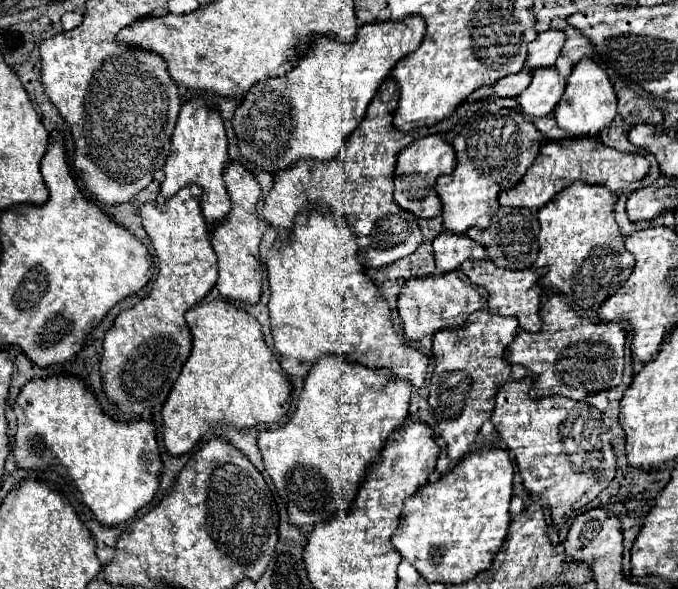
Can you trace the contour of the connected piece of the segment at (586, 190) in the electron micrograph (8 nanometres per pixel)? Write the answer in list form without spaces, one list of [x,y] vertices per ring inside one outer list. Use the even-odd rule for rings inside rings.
[[[574,182],[558,192],[538,212],[540,220],[540,252],[534,268],[548,268],[540,278],[542,288],[564,294],[566,302],[578,308],[598,310],[600,304],[616,294],[616,290],[628,280],[634,260],[624,250],[624,238],[614,222],[614,198],[604,186]]]

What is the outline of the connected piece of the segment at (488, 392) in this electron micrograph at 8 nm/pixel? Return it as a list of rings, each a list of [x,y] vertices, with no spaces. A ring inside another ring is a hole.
[[[486,310],[474,312],[466,324],[454,332],[442,330],[434,334],[434,372],[432,372],[432,382],[430,382],[430,396],[428,404],[432,406],[432,414],[436,418],[434,430],[438,436],[446,442],[448,448],[448,458],[452,462],[464,458],[468,450],[472,448],[480,426],[490,418],[494,410],[494,396],[500,390],[500,386],[510,378],[510,362],[506,360],[506,348],[514,340],[518,332],[518,322],[516,318],[506,318],[506,316],[492,316],[486,314]]]

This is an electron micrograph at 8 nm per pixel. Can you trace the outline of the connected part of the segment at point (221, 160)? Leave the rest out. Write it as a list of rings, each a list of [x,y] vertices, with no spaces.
[[[192,98],[180,108],[180,116],[172,134],[170,154],[164,166],[164,182],[160,184],[160,198],[172,198],[186,184],[198,184],[202,188],[202,216],[214,226],[222,222],[230,210],[230,198],[222,182],[222,174],[228,160],[228,140],[220,112],[214,106],[208,106],[200,98]]]

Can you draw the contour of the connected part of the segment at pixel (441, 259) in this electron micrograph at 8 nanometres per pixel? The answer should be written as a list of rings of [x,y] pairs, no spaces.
[[[442,232],[434,238],[432,246],[434,246],[436,268],[442,274],[460,268],[460,264],[464,260],[486,258],[484,248],[480,244],[472,242],[468,236],[456,236],[456,234],[450,234],[450,232]]]

